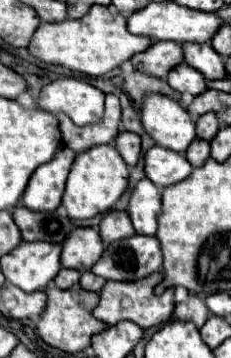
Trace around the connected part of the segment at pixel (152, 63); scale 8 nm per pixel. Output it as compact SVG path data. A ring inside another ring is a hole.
M157 41L147 51L133 55L131 63L147 75L165 79L171 69L175 69L177 65L183 63L183 49L179 43Z

